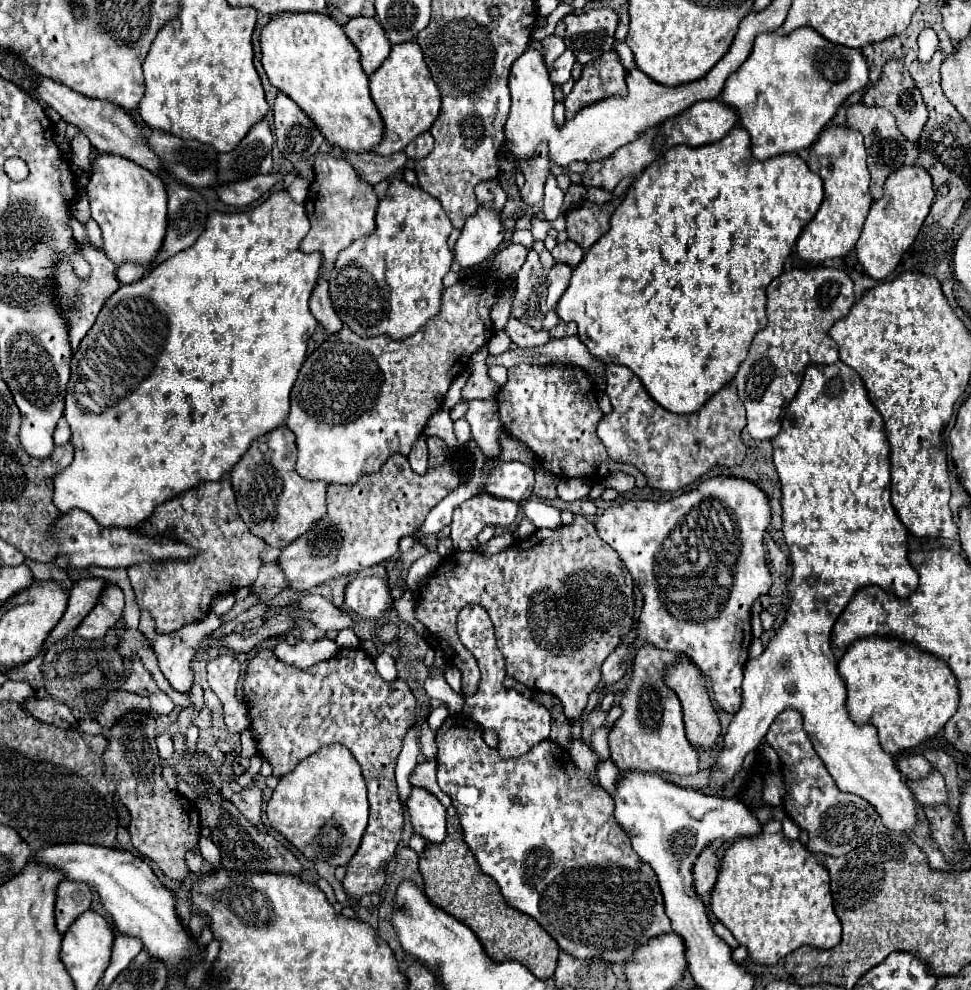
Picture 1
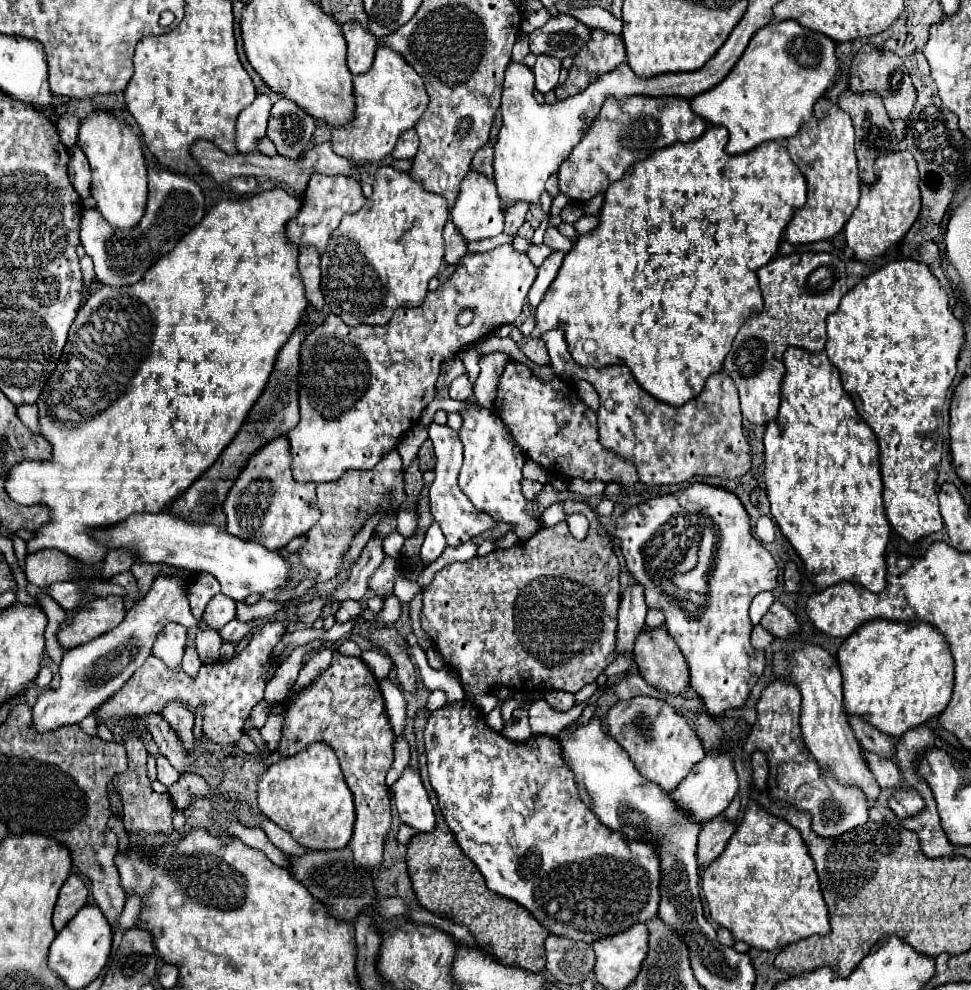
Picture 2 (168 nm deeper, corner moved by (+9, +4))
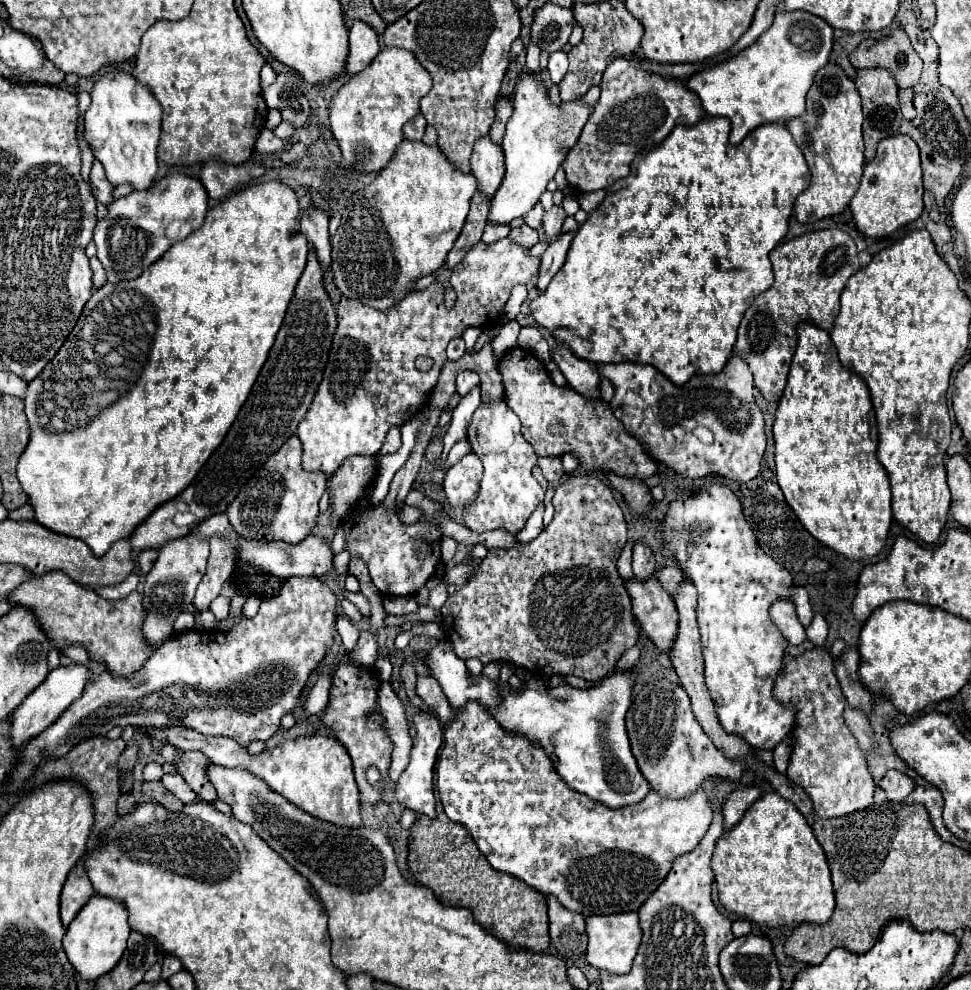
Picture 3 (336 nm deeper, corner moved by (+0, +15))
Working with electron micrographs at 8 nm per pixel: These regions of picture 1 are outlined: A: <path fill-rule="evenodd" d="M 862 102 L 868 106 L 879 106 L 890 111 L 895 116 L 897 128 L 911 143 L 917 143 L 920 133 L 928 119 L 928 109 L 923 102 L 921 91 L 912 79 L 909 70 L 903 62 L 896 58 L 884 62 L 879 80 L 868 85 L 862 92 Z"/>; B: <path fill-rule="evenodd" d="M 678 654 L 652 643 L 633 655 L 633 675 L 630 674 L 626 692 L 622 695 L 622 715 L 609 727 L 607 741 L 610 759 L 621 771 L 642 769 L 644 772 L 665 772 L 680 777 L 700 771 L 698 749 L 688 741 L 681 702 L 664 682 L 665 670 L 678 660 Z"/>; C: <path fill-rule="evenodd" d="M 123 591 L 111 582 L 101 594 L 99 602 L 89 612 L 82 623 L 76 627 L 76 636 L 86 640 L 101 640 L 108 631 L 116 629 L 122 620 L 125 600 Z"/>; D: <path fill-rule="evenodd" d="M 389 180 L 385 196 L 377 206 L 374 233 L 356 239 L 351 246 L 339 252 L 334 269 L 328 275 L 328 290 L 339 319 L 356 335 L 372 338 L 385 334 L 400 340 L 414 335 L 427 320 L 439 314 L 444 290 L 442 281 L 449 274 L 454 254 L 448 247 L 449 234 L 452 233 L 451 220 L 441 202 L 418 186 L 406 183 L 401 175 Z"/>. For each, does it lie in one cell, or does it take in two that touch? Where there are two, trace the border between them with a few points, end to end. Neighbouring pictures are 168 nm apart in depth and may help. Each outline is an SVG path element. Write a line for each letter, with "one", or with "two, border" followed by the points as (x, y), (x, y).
A: one
B: one
C: one
D: one

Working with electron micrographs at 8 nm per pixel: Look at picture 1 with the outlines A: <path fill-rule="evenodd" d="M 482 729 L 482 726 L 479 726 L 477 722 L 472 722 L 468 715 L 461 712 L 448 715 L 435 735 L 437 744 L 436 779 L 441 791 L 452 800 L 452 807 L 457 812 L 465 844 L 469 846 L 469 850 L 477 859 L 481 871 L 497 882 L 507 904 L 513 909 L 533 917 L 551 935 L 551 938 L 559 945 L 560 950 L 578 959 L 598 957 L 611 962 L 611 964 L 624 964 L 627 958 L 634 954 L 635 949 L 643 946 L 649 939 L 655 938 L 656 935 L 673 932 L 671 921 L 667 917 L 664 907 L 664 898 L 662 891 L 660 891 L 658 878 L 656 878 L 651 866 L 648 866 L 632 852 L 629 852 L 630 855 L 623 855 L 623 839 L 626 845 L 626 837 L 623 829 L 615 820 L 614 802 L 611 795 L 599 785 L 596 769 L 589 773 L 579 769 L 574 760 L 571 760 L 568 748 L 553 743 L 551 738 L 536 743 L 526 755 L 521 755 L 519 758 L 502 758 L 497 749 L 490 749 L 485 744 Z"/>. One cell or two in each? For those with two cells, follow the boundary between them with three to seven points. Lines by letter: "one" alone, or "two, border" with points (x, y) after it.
A: one

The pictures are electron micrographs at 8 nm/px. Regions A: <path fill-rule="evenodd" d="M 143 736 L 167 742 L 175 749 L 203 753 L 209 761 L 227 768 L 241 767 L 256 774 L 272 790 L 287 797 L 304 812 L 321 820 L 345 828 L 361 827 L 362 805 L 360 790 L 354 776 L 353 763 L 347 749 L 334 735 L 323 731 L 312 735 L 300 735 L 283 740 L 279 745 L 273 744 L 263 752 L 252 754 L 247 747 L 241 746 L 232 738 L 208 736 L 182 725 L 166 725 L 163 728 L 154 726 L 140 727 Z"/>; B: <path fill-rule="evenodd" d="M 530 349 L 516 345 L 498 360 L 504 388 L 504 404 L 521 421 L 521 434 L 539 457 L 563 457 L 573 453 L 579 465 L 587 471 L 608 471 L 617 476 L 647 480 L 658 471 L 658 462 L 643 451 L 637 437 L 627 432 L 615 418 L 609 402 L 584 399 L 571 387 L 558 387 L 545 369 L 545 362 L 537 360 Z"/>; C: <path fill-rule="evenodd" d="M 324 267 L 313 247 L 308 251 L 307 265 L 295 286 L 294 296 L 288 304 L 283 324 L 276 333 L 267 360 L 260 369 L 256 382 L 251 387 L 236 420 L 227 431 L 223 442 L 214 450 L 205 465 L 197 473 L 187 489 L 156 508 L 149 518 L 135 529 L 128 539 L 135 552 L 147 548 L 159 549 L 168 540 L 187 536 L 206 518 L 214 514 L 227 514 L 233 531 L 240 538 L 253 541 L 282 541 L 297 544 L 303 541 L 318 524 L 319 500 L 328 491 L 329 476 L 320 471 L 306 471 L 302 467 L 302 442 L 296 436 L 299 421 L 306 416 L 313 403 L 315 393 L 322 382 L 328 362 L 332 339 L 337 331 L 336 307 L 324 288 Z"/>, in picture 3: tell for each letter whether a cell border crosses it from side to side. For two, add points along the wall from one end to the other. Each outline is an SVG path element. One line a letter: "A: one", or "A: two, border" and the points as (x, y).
A: one
B: one
C: two, border (295, 435), (293, 434), (275, 451), (240, 488), (224, 513)

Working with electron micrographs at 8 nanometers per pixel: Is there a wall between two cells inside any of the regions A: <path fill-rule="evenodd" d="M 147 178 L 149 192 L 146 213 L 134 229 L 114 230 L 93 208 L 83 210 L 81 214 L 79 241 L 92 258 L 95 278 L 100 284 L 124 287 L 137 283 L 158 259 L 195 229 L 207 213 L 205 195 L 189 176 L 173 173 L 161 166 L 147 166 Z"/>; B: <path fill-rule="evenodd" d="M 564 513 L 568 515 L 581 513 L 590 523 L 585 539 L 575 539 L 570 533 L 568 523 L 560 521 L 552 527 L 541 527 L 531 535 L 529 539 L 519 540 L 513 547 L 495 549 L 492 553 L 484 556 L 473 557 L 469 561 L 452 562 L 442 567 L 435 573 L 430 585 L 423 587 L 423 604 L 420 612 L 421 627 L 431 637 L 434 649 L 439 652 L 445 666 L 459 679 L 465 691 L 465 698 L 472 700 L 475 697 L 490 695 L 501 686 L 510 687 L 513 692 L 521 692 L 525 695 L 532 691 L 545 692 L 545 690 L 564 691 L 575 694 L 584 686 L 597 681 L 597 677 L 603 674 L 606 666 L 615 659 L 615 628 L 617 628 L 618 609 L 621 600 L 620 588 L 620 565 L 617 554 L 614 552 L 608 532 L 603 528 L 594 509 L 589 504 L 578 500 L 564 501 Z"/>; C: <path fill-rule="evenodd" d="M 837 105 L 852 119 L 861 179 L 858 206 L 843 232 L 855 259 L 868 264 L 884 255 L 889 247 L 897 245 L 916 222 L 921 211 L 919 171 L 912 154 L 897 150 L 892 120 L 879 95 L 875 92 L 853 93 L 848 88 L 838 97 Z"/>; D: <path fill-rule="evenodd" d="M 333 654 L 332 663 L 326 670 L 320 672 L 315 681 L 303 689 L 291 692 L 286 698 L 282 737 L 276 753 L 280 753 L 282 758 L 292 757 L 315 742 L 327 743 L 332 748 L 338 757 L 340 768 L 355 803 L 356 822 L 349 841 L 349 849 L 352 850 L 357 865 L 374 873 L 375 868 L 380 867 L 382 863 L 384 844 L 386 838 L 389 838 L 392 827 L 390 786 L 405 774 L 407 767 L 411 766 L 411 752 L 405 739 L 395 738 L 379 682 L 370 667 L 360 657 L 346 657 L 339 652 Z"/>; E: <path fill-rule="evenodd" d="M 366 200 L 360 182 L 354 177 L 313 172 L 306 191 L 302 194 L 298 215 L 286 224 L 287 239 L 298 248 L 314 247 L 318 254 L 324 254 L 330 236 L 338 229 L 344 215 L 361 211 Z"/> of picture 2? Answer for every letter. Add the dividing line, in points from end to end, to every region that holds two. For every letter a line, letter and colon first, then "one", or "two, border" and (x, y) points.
A: one
B: one
C: two, border (897, 151), (882, 154), (873, 163), (875, 176), (873, 181), (870, 184), (861, 184)
D: two, border (396, 739), (393, 743), (392, 762), (385, 774), (385, 783), (389, 788)
E: one

